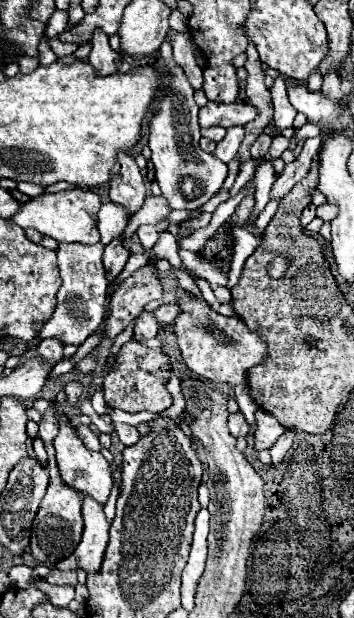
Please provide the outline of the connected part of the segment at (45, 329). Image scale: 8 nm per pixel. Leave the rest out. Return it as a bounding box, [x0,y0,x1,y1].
[26,243,108,352]

